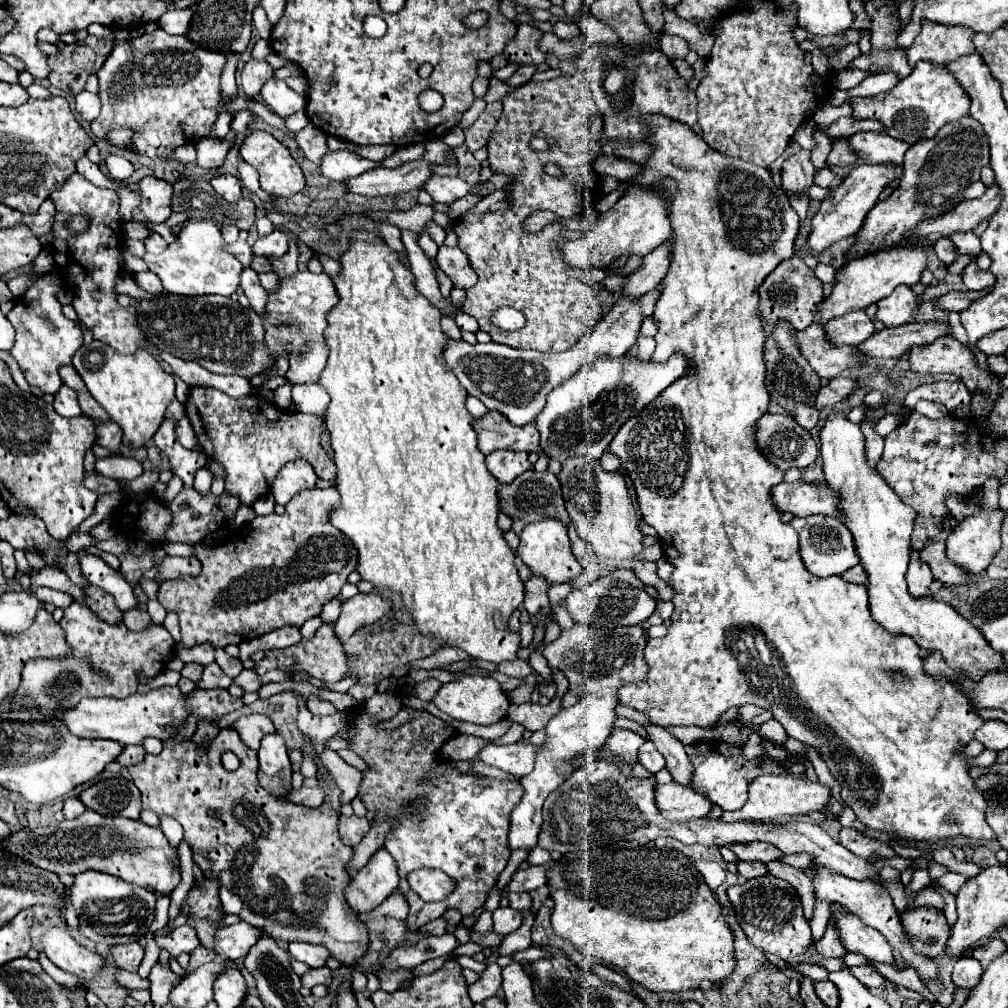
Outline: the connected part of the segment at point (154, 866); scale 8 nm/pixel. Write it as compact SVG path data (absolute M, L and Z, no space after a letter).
M86 810L82 816L64 820L58 826L38 828L36 834L32 830L18 830L2 842L2 848L8 848L16 856L56 874L74 876L76 872L92 868L128 880L136 886L150 888L160 896L170 896L182 878L178 850L166 840L160 826L146 826L140 820L120 816L108 818L94 810Z

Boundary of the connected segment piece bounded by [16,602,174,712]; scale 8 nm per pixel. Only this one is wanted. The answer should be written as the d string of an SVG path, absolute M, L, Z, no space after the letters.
M78 602L64 610L58 624L66 632L70 652L62 658L28 660L22 670L22 682L16 690L28 694L38 708L48 712L64 712L90 696L126 698L138 690L140 676L154 678L166 668L166 658L174 658L174 640L162 624L150 624L140 632L132 632L124 624L108 624L100 620L88 606Z

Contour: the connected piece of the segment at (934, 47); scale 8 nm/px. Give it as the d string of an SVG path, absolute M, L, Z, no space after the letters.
M922 20L920 34L914 38L912 46L906 48L908 64L914 66L920 60L928 60L932 64L948 64L960 56L966 56L968 52L974 52L972 36L974 30L966 26Z

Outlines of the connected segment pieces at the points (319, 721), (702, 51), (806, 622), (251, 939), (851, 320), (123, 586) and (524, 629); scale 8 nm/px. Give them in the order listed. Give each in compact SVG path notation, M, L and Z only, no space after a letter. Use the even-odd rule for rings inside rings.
M301 695L299 696L298 728L314 738L318 752L324 750L324 740L332 738L334 734L338 734L340 730L346 728L346 724L344 724L346 720L348 720L348 716L342 714L342 712L336 712L336 714L330 714L330 716L310 714L306 710L305 699Z
M664 6L664 30L666 30L666 24L670 24L668 26L670 34L684 36L688 40L688 44L690 44L690 50L694 50L700 60L706 60L708 50L712 50L712 40L714 40L712 34L702 32L696 24L678 18L672 8Z
M640 116L640 120L650 126L650 138L646 142L652 146L652 154L648 162L640 168L636 176L632 176L628 182L640 188L650 188L656 192L662 192L668 196L668 218L672 224L672 246L670 246L670 268L666 276L662 278L662 290L656 300L656 308L652 314L652 320L658 324L658 332L654 336L656 340L656 352L654 360L668 360L672 352L684 352L692 360L692 370L688 376L676 380L668 390L664 390L648 408L640 412L640 416L632 416L614 436L610 442L610 450L620 458L622 466L626 468L630 480L634 482L636 494L638 494L638 506L642 512L642 520L650 524L662 542L664 554L668 562L674 566L668 586L674 590L674 612L670 616L672 624L668 626L668 634L664 638L650 638L646 644L646 660L650 666L646 684L626 684L620 688L620 704L632 706L640 712L644 712L654 724L660 726L714 726L722 712L728 708L740 708L744 704L754 704L760 708L770 708L774 714L774 720L778 720L788 736L800 740L806 746L812 746L818 750L826 766L834 776L842 776L840 768L852 770L842 778L842 800L854 810L856 818L864 822L868 828L886 830L896 838L906 840L940 840L940 838L952 838L952 836L966 836L970 840L994 840L996 834L986 822L986 804L992 798L990 792L978 792L974 790L974 780L968 776L966 756L960 754L962 742L970 742L974 738L974 732L984 724L976 712L972 712L972 706L966 696L960 694L960 690L948 682L942 676L932 676L922 666L922 652L916 648L914 640L910 636L892 636L884 626L876 624L876 620L870 614L868 608L868 592L862 584L848 584L840 576L830 578L818 578L812 576L798 554L798 540L792 526L780 522L780 514L776 508L772 508L772 498L768 496L768 490L782 482L784 472L776 470L770 462L762 460L762 454L756 448L754 442L754 430L756 420L766 414L768 410L768 390L764 384L764 332L760 320L756 320L756 304L758 304L758 288L764 282L764 276L776 268L782 260L790 258L794 254L794 240L798 236L798 214L792 210L790 202L786 200L784 192L772 182L772 176L768 170L754 166L750 162L730 158L714 148L708 148L700 136L692 132L690 126L666 118L666 116ZM674 180L676 190L668 192L662 182Z
M238 922L234 926L224 926L216 932L216 954L224 960L242 960L250 948L260 940L262 928L248 922Z
M856 310L848 316L830 320L824 330L832 346L856 346L874 334L874 322L866 316L864 310Z
M86 554L86 556L80 556L78 564L80 564L82 574L88 578L88 582L92 582L98 588L102 588L104 592L108 592L122 612L136 608L136 598L132 594L132 586L120 576L120 572L112 570L102 558L98 558L94 554Z
M521 623L519 634L521 637L520 646L526 648L534 637L534 625L532 623Z

